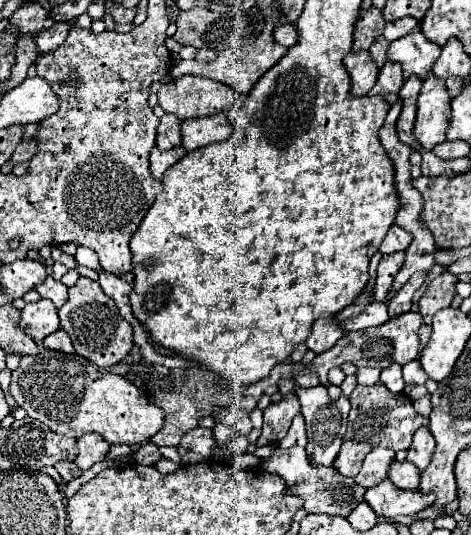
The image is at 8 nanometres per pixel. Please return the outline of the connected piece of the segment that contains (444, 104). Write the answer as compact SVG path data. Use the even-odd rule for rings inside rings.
M430 72L428 78L424 80L424 84L422 84L416 106L418 106L418 112L416 112L416 122L414 122L412 136L422 146L422 150L432 150L436 144L446 140L446 122L448 122L448 116L450 116L450 96L448 96L448 90L444 86L444 80L436 78Z

